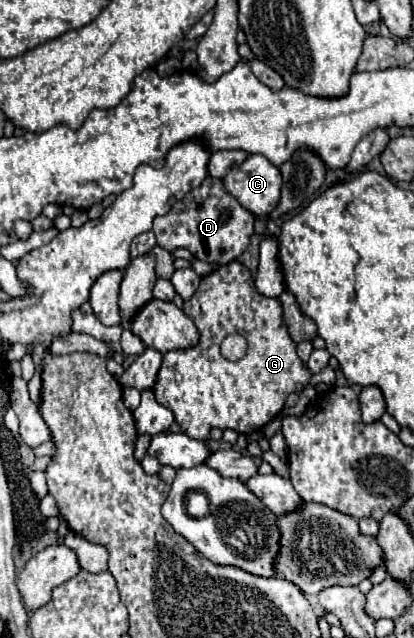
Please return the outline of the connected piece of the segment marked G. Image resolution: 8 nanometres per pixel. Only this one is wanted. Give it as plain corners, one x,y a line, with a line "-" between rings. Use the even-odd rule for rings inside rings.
231,262
219,266
215,272
205,276
199,284
199,290
183,304
183,312
195,322
201,340
195,348
189,350
173,350
163,354
163,364
157,376
157,384
153,388
155,398
159,404
167,406
175,414
175,422
183,428
189,438
207,440
211,428
221,430
235,430
239,434
259,432
265,424
279,416
285,406
285,400
291,392
301,392
307,380
311,378
309,370
301,364
295,342
287,334
287,328
281,318
281,304
275,298
265,298
257,292
251,272
241,262
-
229,334
241,334
247,340
247,354
237,360
229,362
221,356
219,344

